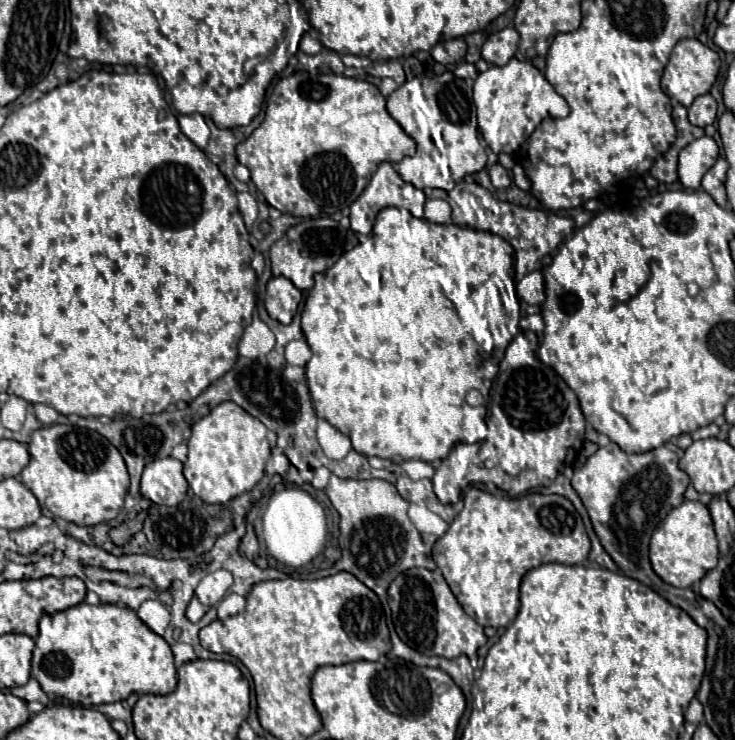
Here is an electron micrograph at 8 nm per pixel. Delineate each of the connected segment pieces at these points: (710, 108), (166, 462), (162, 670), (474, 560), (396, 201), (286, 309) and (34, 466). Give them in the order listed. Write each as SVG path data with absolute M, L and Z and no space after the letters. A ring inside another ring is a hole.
M703 94L695 98L695 102L689 108L689 122L695 126L707 126L715 122L715 112L717 112L717 102L713 100L711 94Z
M159 458L149 462L141 476L141 494L155 504L177 506L187 494L183 464L175 458Z
M83 602L53 616L43 616L39 636L35 638L31 666L31 674L41 684L45 694L55 694L81 706L119 702L129 694L169 694L177 686L177 670L169 644L145 626L131 608L121 608L117 604L91 606Z
M471 488L463 502L463 510L435 542L433 560L457 602L481 626L505 628L515 620L519 612L519 584L531 568L547 562L579 564L591 550L581 516L563 496L527 494L497 498Z
M383 162L383 164L377 168L377 172L375 172L373 178L369 180L367 188L363 190L363 194L353 202L351 214L349 214L349 218L351 218L351 228L353 228L355 232L359 232L359 234L369 234L371 228L373 228L373 224L375 224L375 218L377 218L379 210L383 210L383 208L387 208L387 206L407 208L407 210L409 210L413 216L417 216L417 218L423 216L423 206L425 206L425 194L423 194L421 190L413 188L411 184L407 184L407 182L397 174L397 170L393 168L391 162Z
M275 276L267 282L265 308L269 316L281 324L291 324L293 314L301 302L301 292L293 286L291 280L283 276Z
M51 424L35 430L27 448L31 460L21 472L21 482L35 494L45 516L77 526L95 526L119 514L129 488L129 474L119 450L99 432Z

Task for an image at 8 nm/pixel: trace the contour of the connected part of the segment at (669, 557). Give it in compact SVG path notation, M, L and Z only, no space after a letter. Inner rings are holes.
M683 502L673 508L665 520L653 530L649 542L649 554L653 570L671 586L689 588L699 582L709 570L717 566L717 538L713 532L713 520L707 506L701 502Z

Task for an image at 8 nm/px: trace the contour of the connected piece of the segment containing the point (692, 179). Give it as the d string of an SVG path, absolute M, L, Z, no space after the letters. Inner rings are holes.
M701 136L699 140L685 146L679 154L679 180L685 188L699 190L703 174L715 164L719 146L713 138Z

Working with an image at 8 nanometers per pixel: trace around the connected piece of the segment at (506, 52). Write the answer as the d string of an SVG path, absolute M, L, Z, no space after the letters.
M505 28L501 32L495 32L487 38L487 42L481 48L483 60L489 64L503 66L515 56L517 44L519 44L519 34L515 28Z

